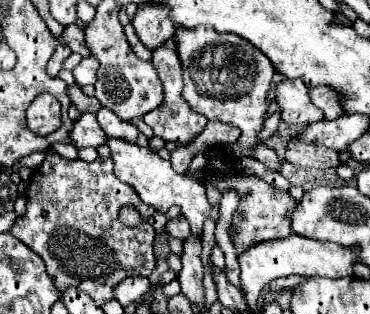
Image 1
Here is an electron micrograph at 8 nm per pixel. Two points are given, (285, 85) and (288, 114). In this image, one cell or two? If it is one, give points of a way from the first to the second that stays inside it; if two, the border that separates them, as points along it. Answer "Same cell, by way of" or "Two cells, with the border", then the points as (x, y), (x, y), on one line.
Same cell, by way of (289, 100)

